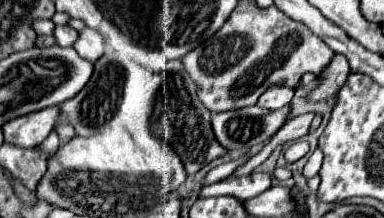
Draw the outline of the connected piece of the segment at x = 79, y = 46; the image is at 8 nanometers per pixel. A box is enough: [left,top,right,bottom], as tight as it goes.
[73,28,105,62]

